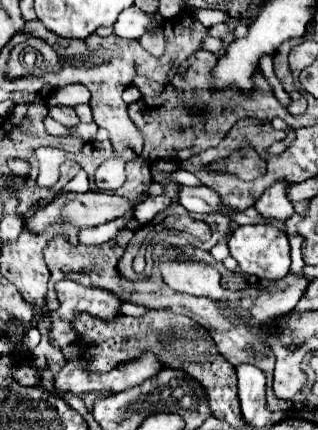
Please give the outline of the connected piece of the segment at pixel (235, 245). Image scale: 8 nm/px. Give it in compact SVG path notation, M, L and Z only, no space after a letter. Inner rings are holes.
M244 225L238 227L228 241L230 255L238 261L242 273L258 279L270 279L276 281L280 277L286 277L290 271L290 243L284 231L272 227L272 225Z

